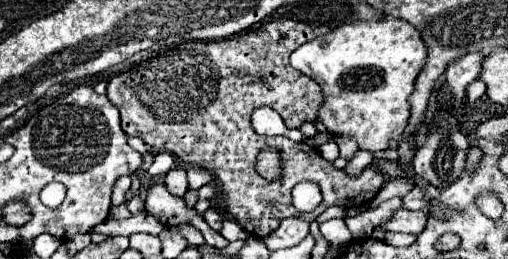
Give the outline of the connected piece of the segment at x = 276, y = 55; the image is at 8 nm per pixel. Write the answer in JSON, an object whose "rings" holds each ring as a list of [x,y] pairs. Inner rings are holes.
{"rings":[[[281,18],[281,20],[271,20],[271,22],[263,24],[263,28],[259,28],[259,30],[237,34],[237,36],[231,36],[225,40],[183,42],[155,58],[149,58],[149,60],[133,66],[135,70],[129,70],[129,72],[123,72],[123,74],[111,78],[111,82],[107,86],[107,98],[111,100],[111,104],[115,104],[119,108],[121,128],[127,136],[139,136],[153,150],[167,150],[167,152],[175,154],[177,158],[181,158],[189,166],[211,170],[215,176],[221,200],[223,200],[223,208],[239,222],[239,226],[243,230],[247,230],[249,234],[253,234],[257,238],[271,234],[281,224],[281,220],[285,220],[289,216],[297,216],[297,218],[305,218],[307,222],[313,222],[329,206],[357,208],[363,204],[369,204],[375,198],[375,194],[379,192],[379,188],[385,184],[385,178],[375,170],[373,164],[367,166],[361,172],[361,176],[351,178],[343,170],[335,170],[331,166],[331,162],[327,162],[315,148],[311,148],[307,144],[291,142],[289,138],[283,138],[283,136],[261,136],[251,126],[251,112],[259,106],[273,108],[285,120],[285,124],[289,128],[301,126],[301,122],[317,120],[317,110],[323,102],[323,92],[321,92],[319,84],[315,84],[311,78],[307,78],[305,74],[301,74],[289,66],[289,54],[297,46],[321,36],[325,30],[315,28],[319,26],[322,25],[305,24],[299,20]],[[265,146],[277,148],[279,156],[281,156],[281,178],[273,180],[273,182],[261,178],[261,174],[255,170],[257,156]],[[299,182],[315,182],[315,184],[319,184],[319,188],[323,192],[323,202],[309,214],[301,214],[291,204],[291,190]]]}

